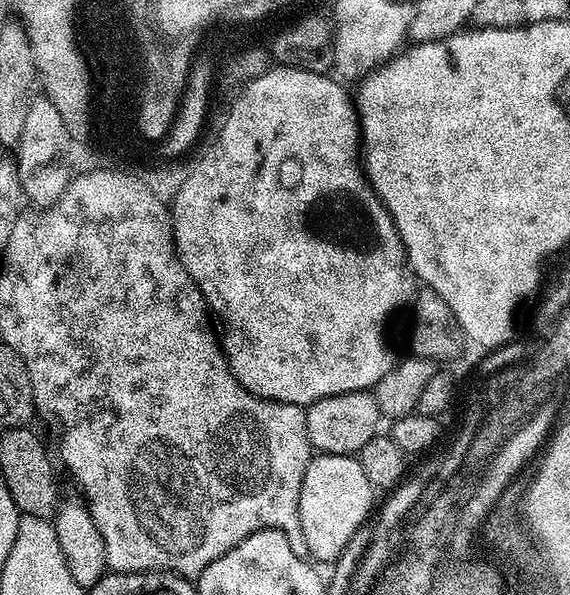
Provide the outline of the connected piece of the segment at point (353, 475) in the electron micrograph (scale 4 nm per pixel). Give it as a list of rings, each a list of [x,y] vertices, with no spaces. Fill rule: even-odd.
[[[313,455],[306,466],[306,478],[302,478],[300,491],[303,547],[308,548],[307,555],[313,561],[333,562],[344,552],[355,532],[363,525],[362,519],[372,508],[372,495],[372,484],[356,456]]]

